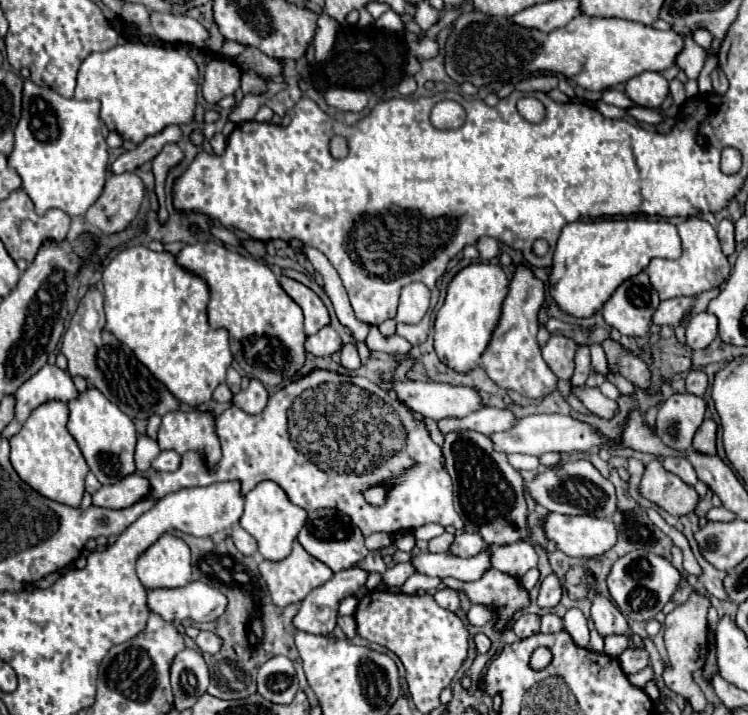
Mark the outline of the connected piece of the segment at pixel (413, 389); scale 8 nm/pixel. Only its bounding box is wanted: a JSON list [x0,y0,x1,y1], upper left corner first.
[392,381,482,417]

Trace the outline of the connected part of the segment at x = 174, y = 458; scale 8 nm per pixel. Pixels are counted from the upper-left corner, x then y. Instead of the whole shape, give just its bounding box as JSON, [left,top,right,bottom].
[152,451,180,471]

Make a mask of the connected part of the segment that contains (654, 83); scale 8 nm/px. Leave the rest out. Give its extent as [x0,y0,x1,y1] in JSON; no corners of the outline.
[626,73,668,107]

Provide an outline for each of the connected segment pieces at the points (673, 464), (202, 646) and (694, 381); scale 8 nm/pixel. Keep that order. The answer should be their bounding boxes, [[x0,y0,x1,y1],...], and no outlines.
[[664,457,698,487],[194,631,222,653],[686,369,708,395]]

